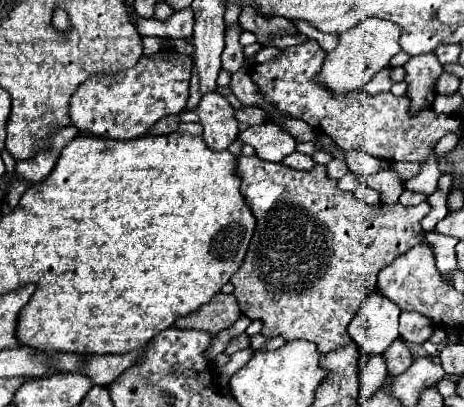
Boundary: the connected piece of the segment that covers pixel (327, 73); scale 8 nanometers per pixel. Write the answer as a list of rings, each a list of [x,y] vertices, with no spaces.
[[[381,18],[361,20],[353,28],[339,34],[339,46],[331,54],[327,54],[317,80],[335,94],[363,90],[365,84],[373,78],[373,74],[389,66],[389,60],[401,50],[399,36],[401,36],[401,26],[397,26],[395,22],[387,22]]]

